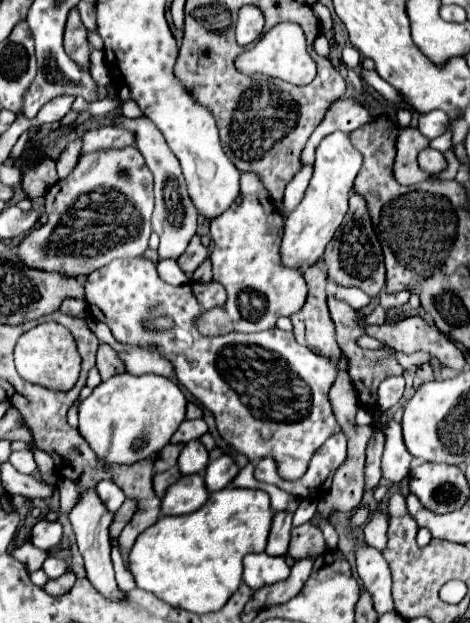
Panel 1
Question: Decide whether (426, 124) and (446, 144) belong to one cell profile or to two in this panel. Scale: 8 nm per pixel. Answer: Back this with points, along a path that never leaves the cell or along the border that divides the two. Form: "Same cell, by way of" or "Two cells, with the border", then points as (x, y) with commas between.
Two cells, with the border (430, 141), (444, 134), (444, 132), (446, 132), (446, 130), (450, 126)

